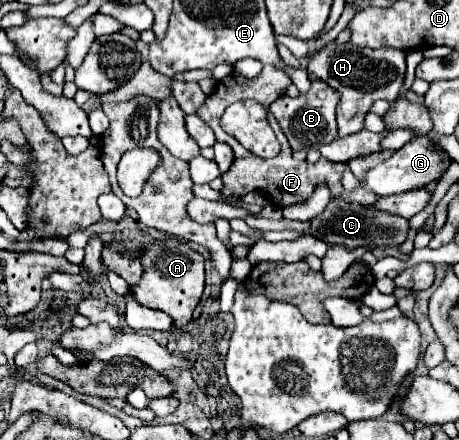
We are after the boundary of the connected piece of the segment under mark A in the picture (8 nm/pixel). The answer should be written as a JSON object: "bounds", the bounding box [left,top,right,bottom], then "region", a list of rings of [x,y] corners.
{"bounds":[132,238,204,328],"region":[[[170,238],[154,242],[140,254],[140,260],[144,276],[140,284],[132,288],[136,292],[134,300],[146,308],[156,308],[172,316],[176,328],[186,326],[192,320],[192,312],[204,290],[204,258],[188,244]]]}

